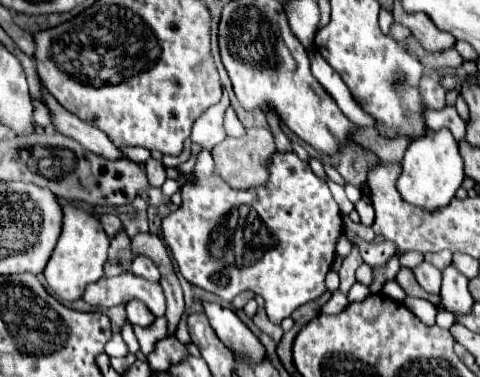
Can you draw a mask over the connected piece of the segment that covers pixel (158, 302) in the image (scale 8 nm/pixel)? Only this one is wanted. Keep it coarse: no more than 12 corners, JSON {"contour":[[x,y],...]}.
{"contour":[[132,271],[88,285],[92,307],[138,299],[156,317],[166,313],[162,287]]}

